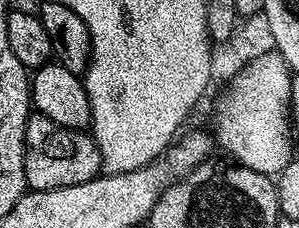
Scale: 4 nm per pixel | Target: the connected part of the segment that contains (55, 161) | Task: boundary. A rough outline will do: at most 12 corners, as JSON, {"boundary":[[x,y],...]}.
{"boundary":[[26,121],[27,189],[80,186],[102,172],[93,135]]}

